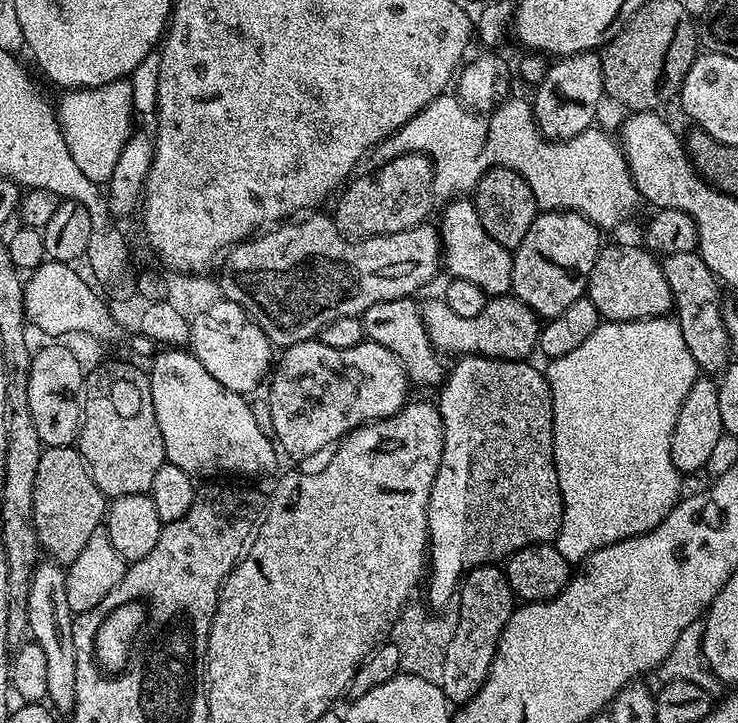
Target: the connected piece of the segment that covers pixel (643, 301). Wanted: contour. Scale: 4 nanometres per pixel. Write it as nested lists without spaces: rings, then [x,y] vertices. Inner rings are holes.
[[[612,244],[601,247],[598,258],[594,262],[594,270],[588,279],[586,295],[594,306],[598,306],[601,317],[605,321],[613,320],[649,320],[655,316],[668,316],[673,311],[670,282],[666,282],[666,274],[661,261],[647,247],[635,248],[632,244]]]

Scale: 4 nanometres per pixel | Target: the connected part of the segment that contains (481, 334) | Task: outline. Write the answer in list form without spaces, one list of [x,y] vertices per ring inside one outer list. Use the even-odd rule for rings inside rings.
[[[514,295],[493,296],[488,299],[486,306],[482,306],[479,314],[474,318],[458,318],[454,310],[442,298],[423,301],[422,319],[424,322],[424,335],[427,336],[429,344],[437,353],[449,352],[452,358],[462,356],[489,356],[491,360],[522,360],[527,361],[531,352],[537,351],[540,342],[540,330],[542,327],[541,317],[530,310],[518,297]]]

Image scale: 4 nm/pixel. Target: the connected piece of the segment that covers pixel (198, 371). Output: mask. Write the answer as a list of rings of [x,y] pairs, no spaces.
[[[165,347],[150,360],[152,381],[152,405],[158,418],[158,430],[162,430],[164,459],[178,466],[193,478],[216,478],[219,472],[233,472],[236,476],[260,476],[276,464],[277,445],[273,437],[263,432],[254,422],[251,403],[243,395],[222,386],[199,362],[191,351],[183,347]]]

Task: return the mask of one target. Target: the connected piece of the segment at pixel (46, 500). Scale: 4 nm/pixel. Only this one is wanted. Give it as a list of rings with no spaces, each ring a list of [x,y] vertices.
[[[79,447],[44,448],[38,458],[38,474],[34,474],[34,526],[43,555],[61,566],[72,564],[74,558],[82,554],[86,542],[90,542],[90,534],[94,534],[105,520],[106,498],[88,473]]]

